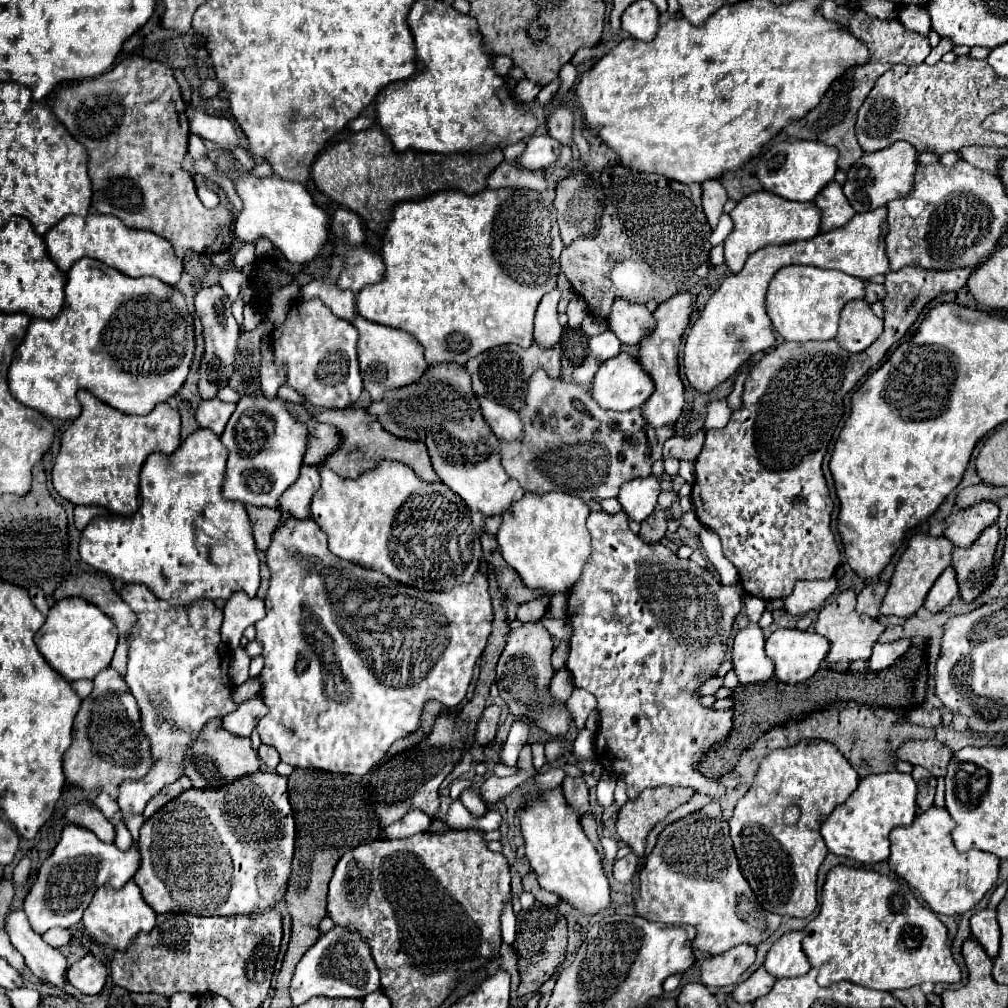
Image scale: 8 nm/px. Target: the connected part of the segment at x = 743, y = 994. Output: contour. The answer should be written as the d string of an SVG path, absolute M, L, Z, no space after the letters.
M761 966L757 972L753 972L745 982L741 982L741 984L733 990L733 998L735 998L737 1002L741 1002L741 1004L745 1004L745 1002L755 1002L757 998L765 996L765 994L773 988L775 980L777 980L777 978L771 976L771 974Z

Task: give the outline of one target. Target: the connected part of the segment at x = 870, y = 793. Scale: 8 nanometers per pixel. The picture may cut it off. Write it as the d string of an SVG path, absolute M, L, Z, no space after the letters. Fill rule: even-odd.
M887 772L863 778L851 798L845 804L837 806L833 814L821 824L821 836L829 852L847 856L859 864L877 864L887 860L889 832L897 826L911 826L917 816L915 796L917 784L911 774Z

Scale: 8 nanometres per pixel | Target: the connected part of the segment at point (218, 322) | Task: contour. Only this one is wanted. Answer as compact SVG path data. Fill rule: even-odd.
M221 286L203 288L195 296L195 310L201 316L203 322L203 336L205 336L205 356L201 364L201 378L199 378L199 392L203 400L211 400L217 396L219 388L227 386L233 374L235 364L235 352L237 352L237 340L239 340L239 326L231 312L231 302L227 294L221 290Z

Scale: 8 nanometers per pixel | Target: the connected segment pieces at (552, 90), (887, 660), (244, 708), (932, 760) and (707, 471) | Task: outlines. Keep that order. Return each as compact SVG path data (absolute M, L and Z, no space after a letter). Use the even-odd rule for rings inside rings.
M555 78L553 82L549 82L541 92L539 92L539 96L537 96L537 102L541 104L541 106L545 106L555 94L557 94L557 90L559 90L559 86L561 86L561 78Z
M903 639L893 644L883 644L877 642L873 648L873 654L869 658L869 670L882 671L890 667L898 658L900 658L910 647L910 640Z
M259 696L245 700L243 704L239 704L239 708L233 714L225 716L223 728L229 730L231 734L237 734L237 736L249 736L253 732L253 728L257 726L257 722L267 712L269 712L269 708L265 706L265 702Z
M909 740L897 750L897 758L913 766L923 766L939 778L947 774L947 764L953 760L953 754L937 740Z
M905 266L903 270L897 270L897 272L889 272L887 274L887 280L885 280L885 288L887 288L887 298L883 302L885 306L885 330L883 330L883 336L873 344L869 346L869 350L861 352L861 354L849 354L847 350L843 350L841 346L837 346L835 340L827 340L827 342L783 342L781 346L773 348L771 352L767 352L761 362L757 362L747 380L745 380L745 390L743 390L743 406L741 410L733 412L729 424L721 430L707 430L707 438L705 438L705 446L701 450L701 454L697 456L695 460L695 484L693 484L693 492L691 492L691 502L695 506L695 512L697 512L697 518L701 520L703 526L711 528L719 538L721 538L721 546L723 546L723 556L735 564L739 576L741 576L741 584L745 588L747 594L751 596L757 596L757 598L763 598L763 600L773 600L773 598L785 598L793 592L793 584L797 580L827 580L835 574L839 562L841 562L841 552L839 552L839 546L835 542L835 536L831 532L831 512L833 512L833 500L831 500L831 494L829 494L829 488L827 488L827 482L825 482L825 476L823 476L823 470L821 470L821 464L823 464L823 458L825 458L825 452L827 452L827 446L835 434L835 428L843 416L843 398L847 396L847 392L851 392L857 382L873 368L877 366L879 362L885 360L885 354L887 350L899 342L905 332L911 328L911 324L917 320L917 316L921 314L921 310L925 308L925 304L929 304L933 298L937 298L939 294L945 294L945 292L959 292L969 276L975 272L977 266L967 266L967 268L953 268L953 270L927 270L927 268L921 268L921 266Z

